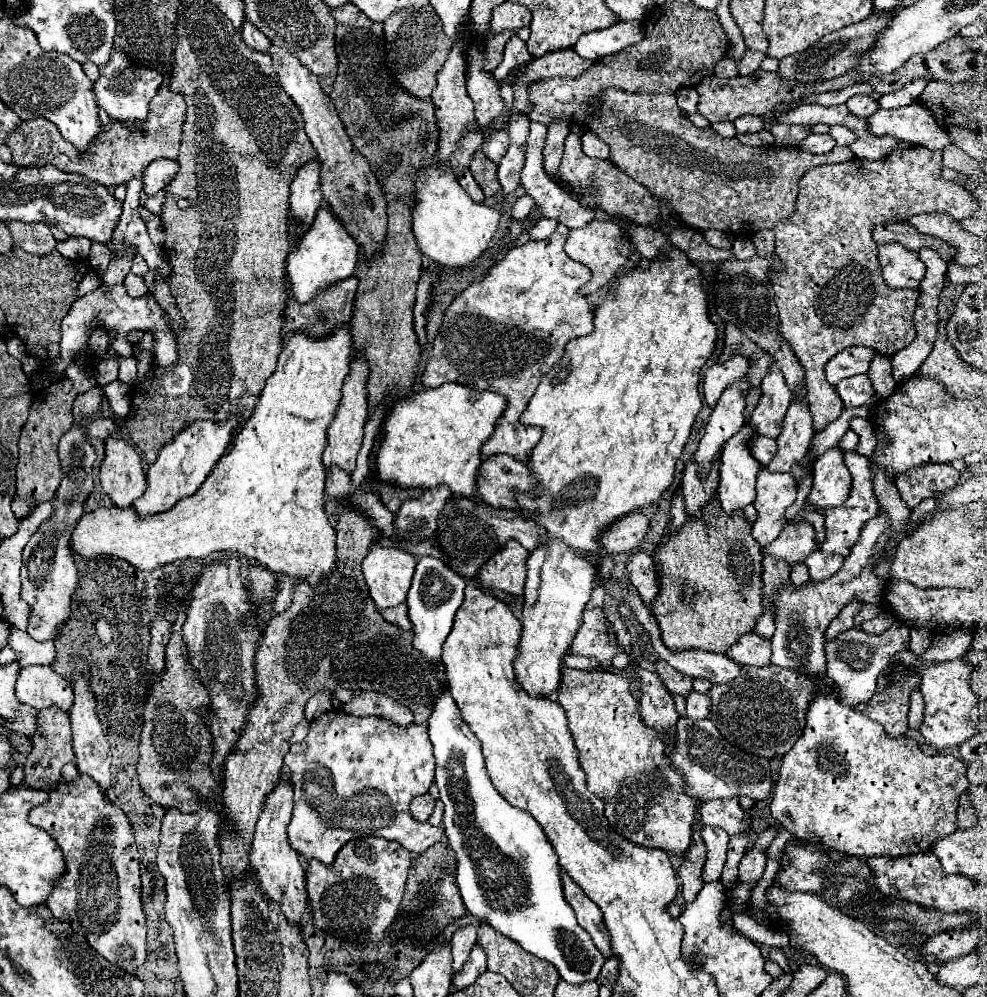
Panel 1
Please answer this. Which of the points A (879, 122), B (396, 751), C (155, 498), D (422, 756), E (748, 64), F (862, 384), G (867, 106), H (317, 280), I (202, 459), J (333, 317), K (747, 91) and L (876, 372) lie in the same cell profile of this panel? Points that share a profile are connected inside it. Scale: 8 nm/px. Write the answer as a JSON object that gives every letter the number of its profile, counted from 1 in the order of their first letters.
{"A":1,"B":2,"C":3,"D":2,"E":4,"F":5,"G":6,"H":7,"I":3,"J":8,"K":9,"L":10}

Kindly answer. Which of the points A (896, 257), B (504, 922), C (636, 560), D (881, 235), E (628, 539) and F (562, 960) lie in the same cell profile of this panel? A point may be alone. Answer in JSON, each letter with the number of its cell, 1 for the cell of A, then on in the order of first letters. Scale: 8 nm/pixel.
{"A":1,"B":2,"C":3,"D":4,"E":5,"F":2}

